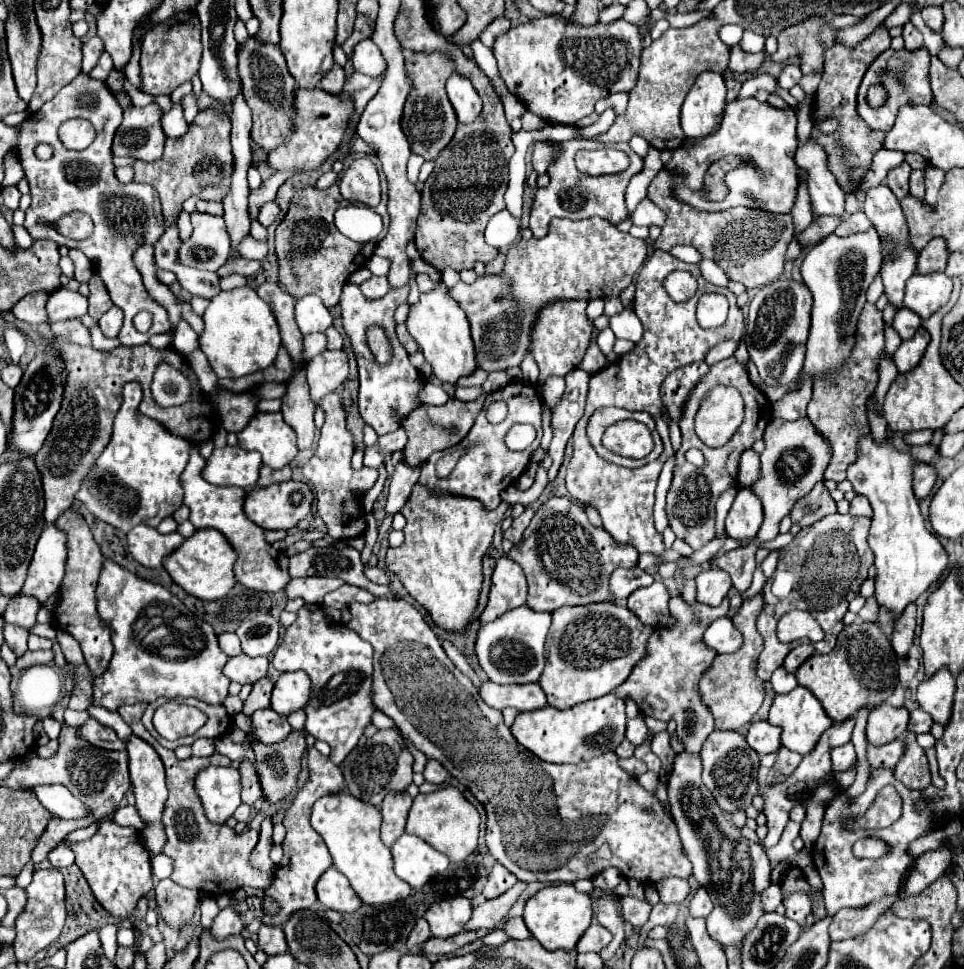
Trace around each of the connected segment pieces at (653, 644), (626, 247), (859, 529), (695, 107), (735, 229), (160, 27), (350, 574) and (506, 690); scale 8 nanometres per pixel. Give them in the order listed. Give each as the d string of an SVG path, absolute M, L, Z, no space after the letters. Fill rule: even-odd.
M679 595L671 597L669 601L670 613L676 618L677 627L673 629L659 629L651 635L649 639L649 657L645 657L629 679L615 691L619 699L631 699L639 707L641 715L653 715L655 719L669 721L671 717L677 721L679 737L685 745L687 751L699 751L701 743L707 739L707 735L715 729L713 727L713 715L709 715L709 709L699 699L697 683L699 677L709 665L713 663L717 651L705 647L703 643L703 633L705 627L719 619L725 617L729 611L729 599L725 599L721 605L711 607L711 605L687 605Z
M553 219L549 235L543 239L531 237L529 241L521 239L513 243L507 251L507 261L501 277L479 277L475 283L465 285L459 281L449 289L451 297L459 301L467 319L471 323L471 337L477 351L477 363L485 371L499 371L517 367L523 361L525 351L529 349L529 327L533 327L533 307L545 303L545 299L597 299L619 295L625 287L631 285L635 273L647 259L647 243L643 239L635 239L629 233L621 233L615 225L605 223L605 219ZM497 295L503 295L503 301L495 301Z
M829 515L809 527L803 527L795 539L783 547L779 553L779 571L791 571L795 577L793 591L785 599L777 599L771 593L771 579L763 587L763 609L757 617L757 631L761 633L765 641L765 649L759 655L757 661L757 675L767 681L769 675L783 665L783 659L791 649L795 649L802 641L791 643L781 643L775 637L775 627L777 619L791 609L811 609L811 615L819 621L821 629L825 631L825 639L813 643L815 651L819 653L829 653L835 647L837 635L843 629L843 615L847 613L847 605L851 599L859 595L861 583L867 579L867 571L873 565L873 555L867 545L865 549L865 539L869 533L871 519L867 517L851 517L851 515Z
M709 71L697 77L681 107L681 127L689 139L707 137L719 127L725 93L727 87L721 75Z
M659 171L653 183L649 185L647 197L667 215L663 231L655 241L657 249L669 251L675 245L691 245L703 257L713 259L731 281L739 281L747 289L765 287L783 273L785 251L794 236L793 218L790 213L765 213L761 209L749 207L733 207L717 213L697 211L671 197L673 185L675 177L667 171Z
M195 9L175 13L167 21L155 23L147 29L141 49L141 83L143 91L157 95L171 95L181 83L191 81L199 71L201 61L201 21Z
M333 543L327 547L311 547L289 559L289 573L291 577L313 577L313 575L339 577L349 585L371 591L375 597L381 595L395 597L395 593L389 587L381 587L365 579L359 551L355 551L353 547L337 549Z
M493 681L483 683L481 687L483 701L493 709L515 707L517 711L535 711L547 705L545 693L539 683L533 685L495 685Z

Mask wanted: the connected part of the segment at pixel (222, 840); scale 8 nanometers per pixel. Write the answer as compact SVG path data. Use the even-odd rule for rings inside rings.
M135 703L135 705L123 705L119 709L119 715L125 719L125 723L131 727L135 735L145 739L147 743L153 745L153 749L161 755L161 761L167 771L167 789L169 789L169 799L165 803L165 831L167 831L167 845L163 853L173 859L173 873L171 879L183 887L197 889L197 891L209 891L213 895L223 895L231 893L241 887L255 887L255 889L265 889L269 883L273 883L273 875L255 873L255 867L249 863L249 855L257 845L259 833L249 829L245 833L235 833L235 829L229 829L227 825L215 825L205 819L205 813L201 811L201 803L197 799L197 793L193 791L193 775L207 765L221 765L229 767L229 759L215 753L211 757L191 757L185 761L179 761L171 749L165 749L163 745L157 743L157 739L151 737L151 733L143 727L141 715L145 711L147 703Z

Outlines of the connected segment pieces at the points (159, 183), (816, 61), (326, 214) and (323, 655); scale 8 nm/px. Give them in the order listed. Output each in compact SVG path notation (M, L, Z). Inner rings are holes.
M201 111L197 113L185 137L167 139L163 157L159 161L147 165L143 165L143 161L135 163L135 181L149 183L159 193L165 225L175 221L175 217L181 213L181 203L191 195L197 195L205 201L221 201L225 197L225 191L229 191L229 175L233 167L229 131L231 123L227 117L217 115L215 111Z
M813 17L797 27L785 29L777 37L779 41L777 53L771 55L773 61L781 61L781 63L785 63L791 55L801 55L799 65L803 77L799 85L803 87L807 97L815 95L817 85L821 81L821 55L823 55L823 47L819 43L821 27L823 27L823 17Z
M333 183L325 191L309 185L293 195L287 215L277 225L275 251L279 263L279 283L295 299L313 293L325 301L327 308L336 306L349 275L355 273L361 263L367 263L373 255L377 239L373 242L357 243L337 233L333 213L343 205L347 205L347 201L341 197L337 183Z
M305 603L297 611L297 621L287 627L279 647L275 649L273 665L277 671L303 669L309 673L313 685L309 705L305 707L305 731L315 739L329 743L331 761L341 765L357 745L377 709L373 703L373 647L347 625L331 623L325 617L327 615L321 605Z

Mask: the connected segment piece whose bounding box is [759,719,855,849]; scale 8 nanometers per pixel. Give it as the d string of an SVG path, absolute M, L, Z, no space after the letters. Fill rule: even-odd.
M847 719L845 723L833 723L833 727L829 727L829 731L825 731L825 735L819 739L813 755L805 755L803 761L801 761L801 765L783 783L779 783L779 785L759 785L759 791L761 791L763 799L765 799L763 815L767 817L767 829L769 829L767 837L761 841L763 849L769 849L769 847L773 847L773 845L779 843L781 833L783 833L787 821L789 821L789 811L801 801L799 797L801 795L809 795L825 779L825 775L829 775L833 771L831 769L831 749L839 747L839 745L843 745L847 741L851 741L853 727L855 727L855 719Z

